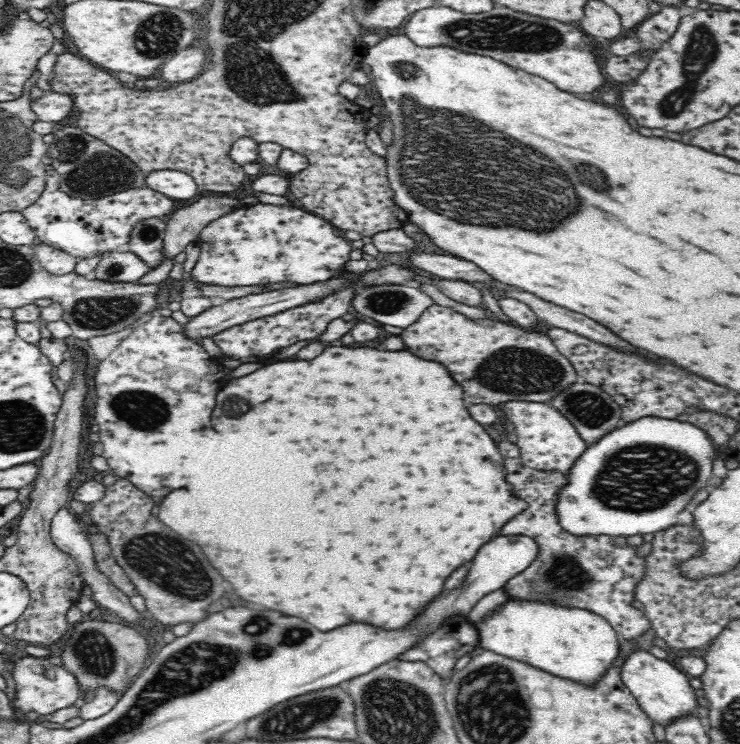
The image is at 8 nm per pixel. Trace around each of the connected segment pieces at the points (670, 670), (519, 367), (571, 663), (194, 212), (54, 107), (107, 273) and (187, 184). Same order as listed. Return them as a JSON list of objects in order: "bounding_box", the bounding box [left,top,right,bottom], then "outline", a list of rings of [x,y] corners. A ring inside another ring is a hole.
[{"bounding_box":[621,648,700,726],"outline":[[[638,648],[626,658],[621,667],[621,678],[632,697],[637,700],[640,709],[659,725],[668,726],[676,718],[694,714],[700,707],[694,689],[690,687],[690,676],[676,669],[666,659],[660,660],[642,648]]]},{"bounding_box":[402,306,578,406],"outline":[[[430,306],[422,316],[420,316],[420,320],[418,322],[414,322],[412,326],[408,326],[404,332],[402,332],[402,340],[404,340],[404,344],[406,344],[406,348],[410,350],[410,352],[414,352],[416,356],[420,356],[420,358],[424,358],[424,360],[436,360],[436,362],[442,362],[448,370],[450,370],[450,374],[452,374],[452,378],[464,388],[464,400],[468,402],[468,404],[488,404],[488,405],[499,405],[501,406],[508,401],[532,401],[532,402],[541,402],[546,403],[547,400],[554,398],[556,394],[562,392],[564,388],[568,388],[570,384],[575,383],[578,380],[576,369],[572,366],[572,363],[559,351],[555,346],[555,342],[544,332],[538,330],[527,330],[522,327],[515,326],[510,323],[503,323],[502,321],[498,322],[498,320],[482,320],[482,324],[478,324],[476,320],[470,320],[470,318],[466,317],[464,314],[458,314],[458,312],[454,312],[454,310],[450,310],[450,308],[444,308],[444,306]]]},{"bounding_box":[473,598,620,685],"outline":[[[508,598],[473,626],[480,648],[584,685],[595,685],[620,652],[620,637],[604,617],[544,599]]]},{"bounding_box":[163,196,239,261],"outline":[[[205,196],[188,206],[174,210],[174,213],[170,216],[171,218],[168,220],[168,224],[165,229],[165,258],[163,261],[167,259],[174,260],[180,252],[184,252],[186,246],[197,241],[201,231],[208,226],[210,222],[229,214],[239,207],[239,199],[227,196]]]},{"bounding_box":[30,90,74,123],"outline":[[[50,90],[40,98],[30,99],[32,110],[37,114],[38,121],[57,123],[70,116],[74,106],[71,96]]]},{"bounding_box":[93,249,151,283],"outline":[[[122,249],[102,255],[93,278],[112,283],[137,283],[151,269],[136,254]]]},{"bounding_box":[145,170,200,200],"outline":[[[155,170],[147,173],[145,181],[152,190],[176,200],[190,200],[200,191],[196,181],[181,170]]]}]

